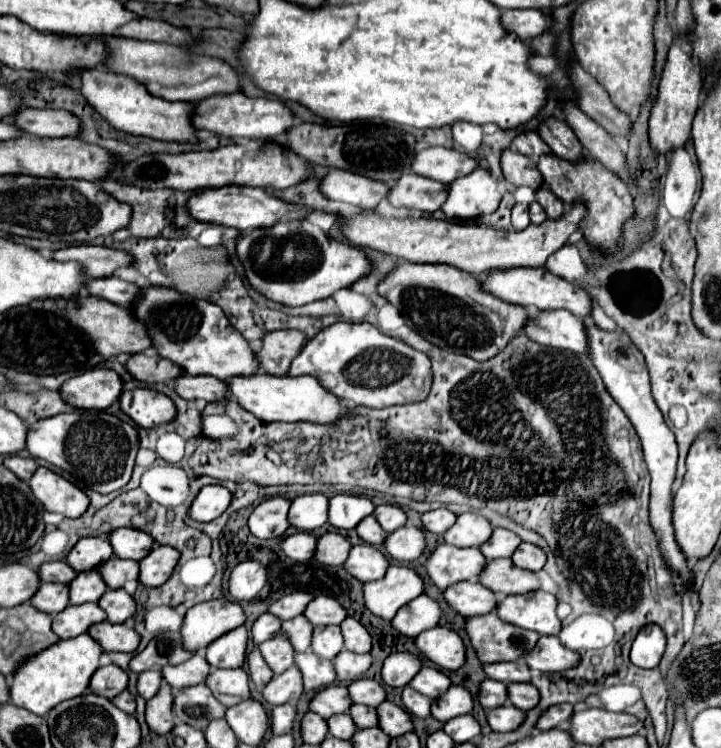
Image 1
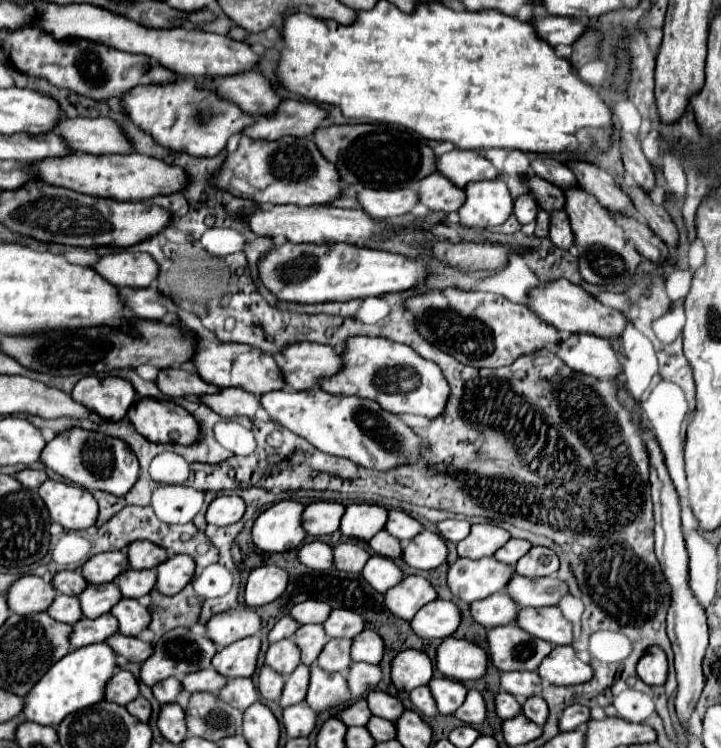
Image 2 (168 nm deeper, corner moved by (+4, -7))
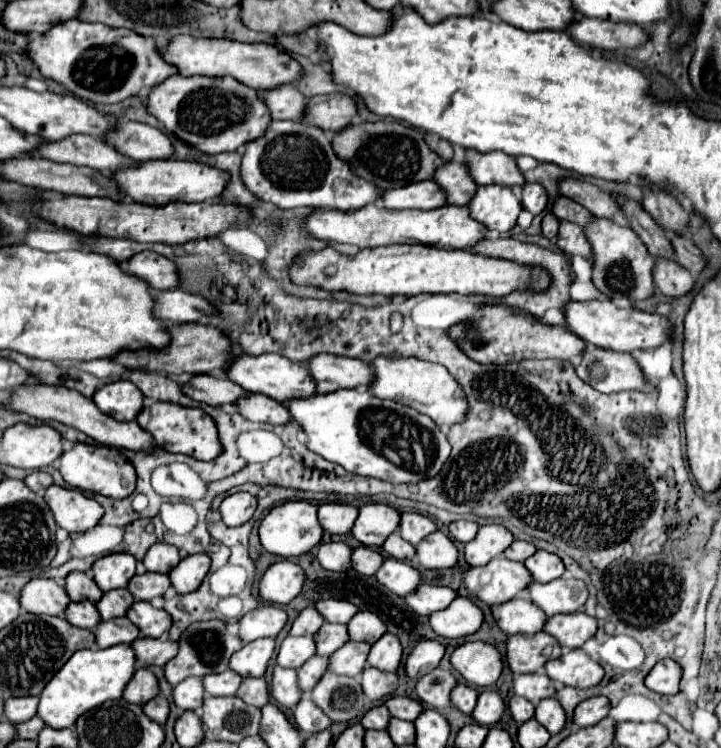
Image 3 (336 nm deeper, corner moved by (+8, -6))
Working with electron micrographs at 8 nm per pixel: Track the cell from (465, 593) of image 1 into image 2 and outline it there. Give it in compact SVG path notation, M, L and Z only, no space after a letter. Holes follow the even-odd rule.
M498 591L486 599L470 603L470 613L476 623L492 629L512 623L518 613L518 605L506 595L506 591Z

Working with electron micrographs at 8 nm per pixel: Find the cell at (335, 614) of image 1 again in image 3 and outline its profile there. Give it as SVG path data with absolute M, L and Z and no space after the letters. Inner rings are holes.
M362 612L356 614L350 622L348 622L348 632L352 640L362 640L362 642L370 642L374 644L378 638L382 638L382 634L386 634L386 624L374 614L374 612Z

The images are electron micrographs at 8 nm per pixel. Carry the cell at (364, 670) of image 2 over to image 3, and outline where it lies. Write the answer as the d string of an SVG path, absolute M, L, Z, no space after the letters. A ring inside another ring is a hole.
M368 666L362 672L362 688L364 688L366 698L378 704L378 702L386 700L390 694L396 692L396 688L398 688L398 676Z

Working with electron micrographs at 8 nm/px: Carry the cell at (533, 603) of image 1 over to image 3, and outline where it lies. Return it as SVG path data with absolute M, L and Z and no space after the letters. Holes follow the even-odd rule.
M582 612L558 614L546 622L544 630L552 634L566 650L572 650L572 648L580 648L586 640L594 638L598 630L598 622L596 618Z

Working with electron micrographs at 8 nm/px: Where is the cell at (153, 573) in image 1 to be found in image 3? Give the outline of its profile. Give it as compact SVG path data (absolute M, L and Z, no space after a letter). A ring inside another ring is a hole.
M194 554L184 558L172 572L170 572L170 580L176 592L180 594L188 594L194 592L202 580L206 578L210 570L210 556L206 554Z

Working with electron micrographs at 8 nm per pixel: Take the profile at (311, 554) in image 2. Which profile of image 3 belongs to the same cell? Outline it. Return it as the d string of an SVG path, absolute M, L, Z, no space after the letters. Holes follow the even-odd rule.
M328 542L322 544L318 550L318 562L322 568L332 570L332 572L342 572L350 570L352 566L352 548L346 542Z

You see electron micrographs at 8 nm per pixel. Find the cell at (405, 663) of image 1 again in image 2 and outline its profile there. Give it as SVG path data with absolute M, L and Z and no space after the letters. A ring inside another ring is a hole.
M406 649L392 661L392 683L400 691L412 691L418 685L426 685L432 679L432 661L424 651Z

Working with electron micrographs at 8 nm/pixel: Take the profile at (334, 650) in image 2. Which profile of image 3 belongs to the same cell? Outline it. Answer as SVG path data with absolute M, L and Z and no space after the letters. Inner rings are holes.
M348 642L330 656L330 670L344 676L360 676L370 652L368 642Z

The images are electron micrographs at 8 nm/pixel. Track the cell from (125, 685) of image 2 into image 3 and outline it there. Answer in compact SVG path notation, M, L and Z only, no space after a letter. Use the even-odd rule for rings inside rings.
M138 670L134 678L128 682L122 698L132 704L146 704L150 702L150 698L156 698L158 692L160 692L160 686L158 686L158 678L154 676L154 672Z

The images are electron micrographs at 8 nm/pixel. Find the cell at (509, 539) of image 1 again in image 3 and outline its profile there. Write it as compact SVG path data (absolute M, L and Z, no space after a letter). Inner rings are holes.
M514 540L512 542L512 546L504 552L504 556L506 558L510 558L510 560L518 560L518 562L524 562L526 558L530 558L534 552L536 552L538 548L534 546L534 544L530 544L530 542L522 542L522 540Z

